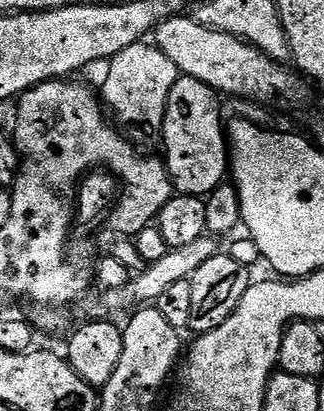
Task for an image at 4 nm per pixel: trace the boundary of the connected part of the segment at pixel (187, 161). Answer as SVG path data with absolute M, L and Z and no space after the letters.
M183 75L169 93L160 141L164 145L164 162L179 195L208 197L229 174L228 137L218 99L219 94L210 86Z

